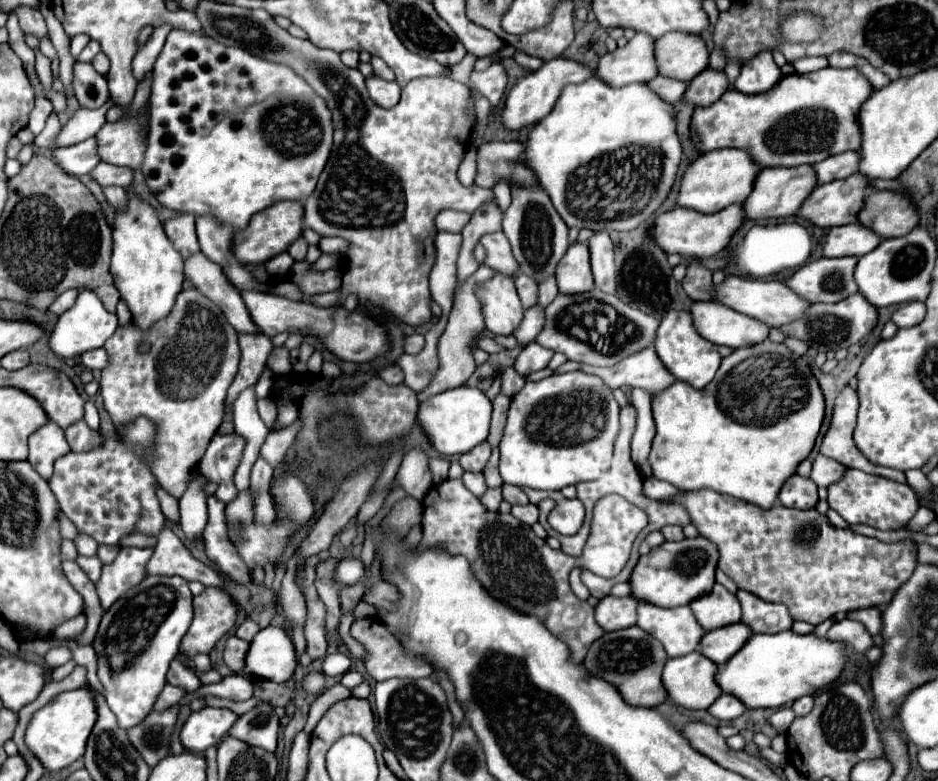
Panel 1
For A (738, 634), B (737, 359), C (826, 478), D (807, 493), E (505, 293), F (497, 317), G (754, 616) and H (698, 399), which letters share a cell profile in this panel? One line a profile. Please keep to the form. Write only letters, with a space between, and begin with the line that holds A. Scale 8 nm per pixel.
A
B H
C
D
E F
G

